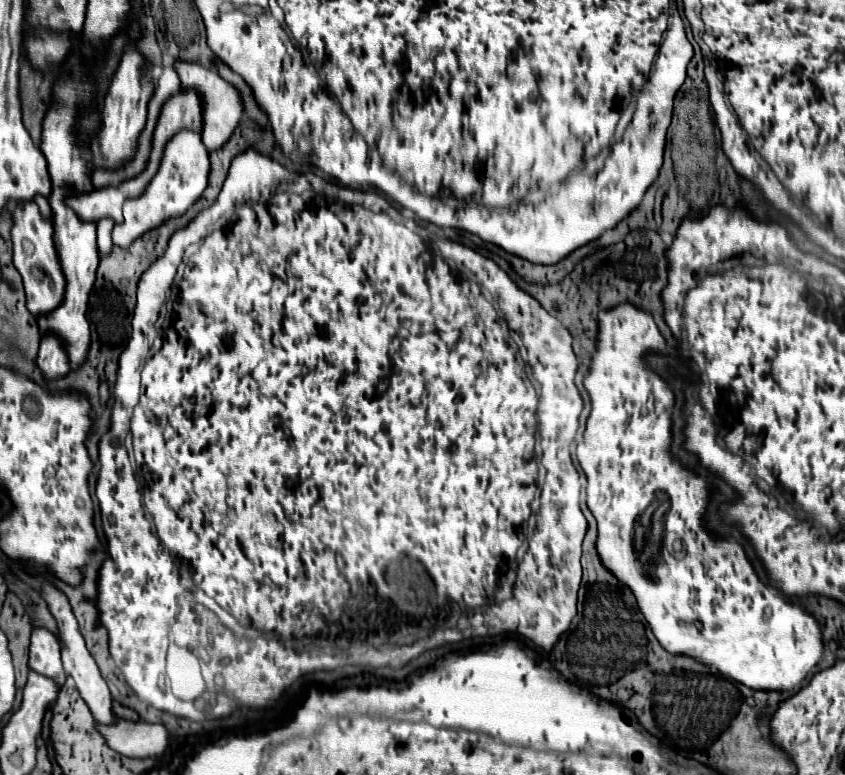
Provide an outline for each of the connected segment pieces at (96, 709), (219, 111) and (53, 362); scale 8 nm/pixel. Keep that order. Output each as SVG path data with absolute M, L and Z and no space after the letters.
M45 584L43 588L43 598L45 602L49 604L49 610L53 614L53 618L57 620L57 626L59 626L59 640L61 640L61 660L63 660L63 668L69 676L73 676L75 684L77 684L77 690L81 694L81 698L85 700L85 704L89 706L91 714L95 720L103 722L103 724L111 724L113 720L113 700L111 700L111 694L109 694L109 688L105 684L105 680L101 678L99 674L99 668L93 660L93 656L89 654L89 650L85 648L85 640L79 632L79 626L77 626L77 620L71 612L71 606L65 598L65 594L61 594L57 588L53 588L51 584Z
M173 62L173 68L177 68L177 74L181 76L181 92L193 90L197 96L201 96L201 108L203 108L203 130L201 130L201 140L207 150L217 150L221 148L229 136L233 134L235 126L239 124L243 116L243 104L239 98L239 92L227 84L219 74L199 66L199 64L189 64L189 62Z
M45 334L41 338L41 346L39 346L39 356L37 356L37 364L43 370L45 378L59 378L65 376L71 366L69 366L69 356L65 352L65 346L61 342L59 336L55 334Z

